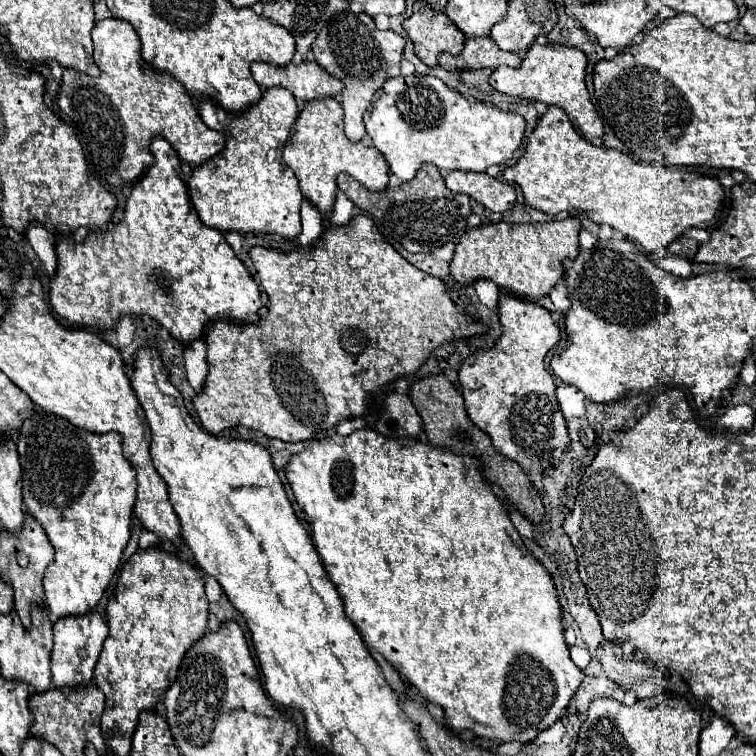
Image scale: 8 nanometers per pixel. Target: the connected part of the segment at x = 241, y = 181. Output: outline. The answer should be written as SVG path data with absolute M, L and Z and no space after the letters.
M270 87L248 107L248 111L228 113L212 99L200 101L202 121L226 135L224 149L192 169L188 179L190 201L200 221L218 231L278 233L294 239L300 233L302 193L296 175L282 159L284 143L290 139L298 107L294 95L284 87Z

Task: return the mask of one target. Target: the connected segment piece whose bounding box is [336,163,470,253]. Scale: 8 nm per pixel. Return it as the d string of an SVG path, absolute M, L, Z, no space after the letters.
M424 163L412 181L398 187L388 185L384 191L370 191L346 173L340 173L336 181L338 189L344 191L344 195L376 223L378 231L388 241L398 241L408 253L430 253L434 247L444 243L458 243L466 233L470 199L464 193L446 189L442 173L432 163Z

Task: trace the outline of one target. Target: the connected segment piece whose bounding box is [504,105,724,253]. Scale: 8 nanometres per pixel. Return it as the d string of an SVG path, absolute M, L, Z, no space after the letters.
M550 105L548 111L542 115L540 123L528 137L524 155L514 167L504 171L504 179L522 187L524 199L530 207L540 209L548 215L558 215L562 211L570 215L586 215L598 225L606 223L622 231L624 237L638 243L648 253L664 251L672 241L676 241L684 233L684 229L706 229L724 200L724 189L715 177L682 168L666 167L662 163L640 163L618 149L598 147L582 139L582 135L578 135L572 127L566 111L556 105Z

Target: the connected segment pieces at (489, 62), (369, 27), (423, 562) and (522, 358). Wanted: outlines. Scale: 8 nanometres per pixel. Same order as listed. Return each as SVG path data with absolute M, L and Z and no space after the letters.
M474 37L466 39L460 55L442 53L438 57L438 65L446 71L462 71L462 69L496 69L500 65L520 67L522 59L516 53L502 51L490 37Z
M340 11L336 13L328 25L320 31L316 41L312 43L312 53L316 63L320 63L326 71L338 77L344 83L342 89L342 107L344 107L344 131L350 141L360 141L366 135L362 115L372 105L372 97L380 85L388 77L400 75L400 59L404 51L404 37L386 29L380 31L374 25L374 19L366 13Z
M364 427L364 429L352 431L352 433L346 435L346 437L334 433L334 435L330 435L330 437L322 437L322 439L310 441L300 453L294 453L294 455L290 457L290 461L288 461L288 465L286 465L286 477L288 477L288 483L290 483L290 487L292 487L292 491L294 491L294 497L296 497L298 507L302 505L302 511L304 511L306 517L308 517L308 523L310 523L310 529L312 529L312 539L314 539L314 545L316 545L316 549L318 549L318 555L320 555L320 559L322 559L322 565L324 565L328 577L332 579L332 583L336 585L340 597L344 599L344 609L346 609L348 619L354 623L354 627L358 629L358 633L362 635L362 639L364 639L366 645L370 645L372 649L376 649L378 653L382 653L384 659L388 659L388 661L392 663L392 667L394 667L410 685L414 685L414 687L420 689L420 695L422 695L426 701L436 703L436 705L440 705L440 707L444 709L444 713L446 713L446 721L444 721L444 723L446 723L450 729L454 729L454 731L472 729L478 737L498 739L498 741L502 741L502 743L508 743L508 741L522 741L522 743L528 743L528 741L536 739L538 733L540 733L542 729L552 727L552 725L564 715L564 711L566 711L566 707L568 707L572 695L576 693L578 685L580 685L582 679L584 679L584 673L572 663L572 659L570 659L570 649L568 649L568 645L566 645L566 641L564 641L562 611L560 611L560 603L558 603L558 595L556 595L554 581L552 581L548 569L544 569L542 563L540 563L540 561L526 549L526 545L522 543L522 537L518 535L516 527L514 527L512 521L510 521L510 515L508 515L506 505L494 495L490 483L482 477L482 471L480 471L480 465L476 463L476 459L472 459L472 457L468 457L468 455L456 455L456 453L452 453L452 451L448 451L448 449L440 449L440 447L436 447L436 445L424 441L424 439L392 439L392 437L384 437L382 433L378 433L378 431L374 431L374 429Z
M500 293L498 317L500 317L500 325L502 325L500 339L488 351L470 353L460 365L458 379L462 385L464 407L472 419L472 423L490 435L494 447L502 455L508 455L510 459L520 463L524 467L524 471L530 475L532 469L536 469L536 471L550 469L556 463L552 453L564 451L570 443L568 431L566 431L566 421L564 421L564 415L560 413L560 405L554 395L556 393L554 377L548 373L546 363L544 363L546 353L560 341L560 327L554 323L550 311L546 311L542 305L522 299L522 297L516 297L516 295L510 295L510 293Z

